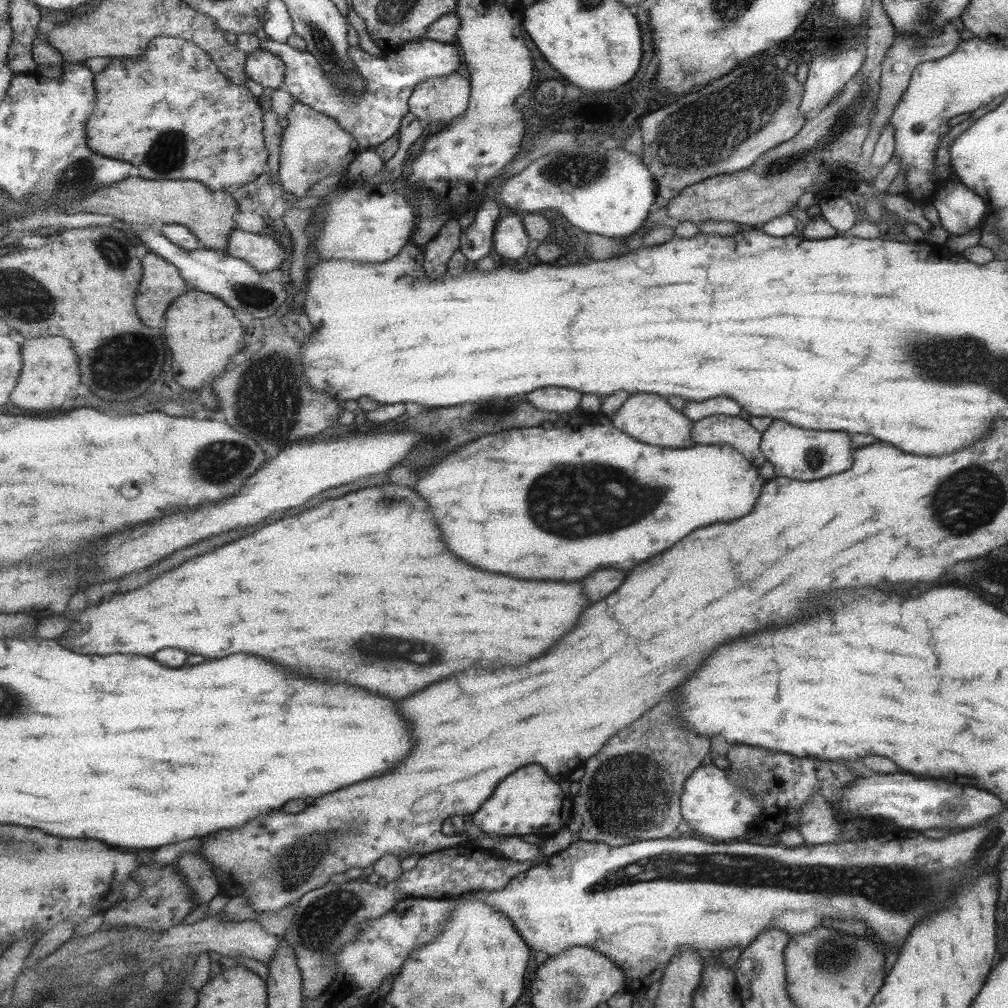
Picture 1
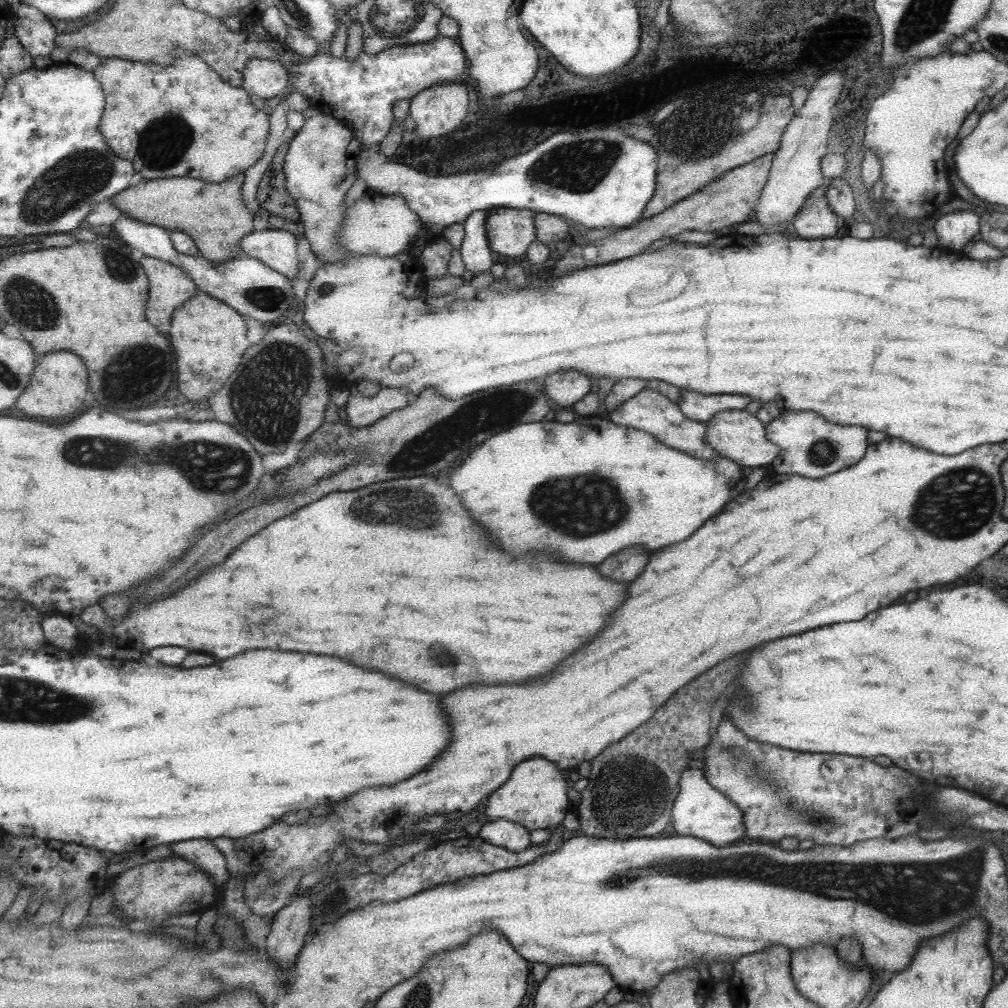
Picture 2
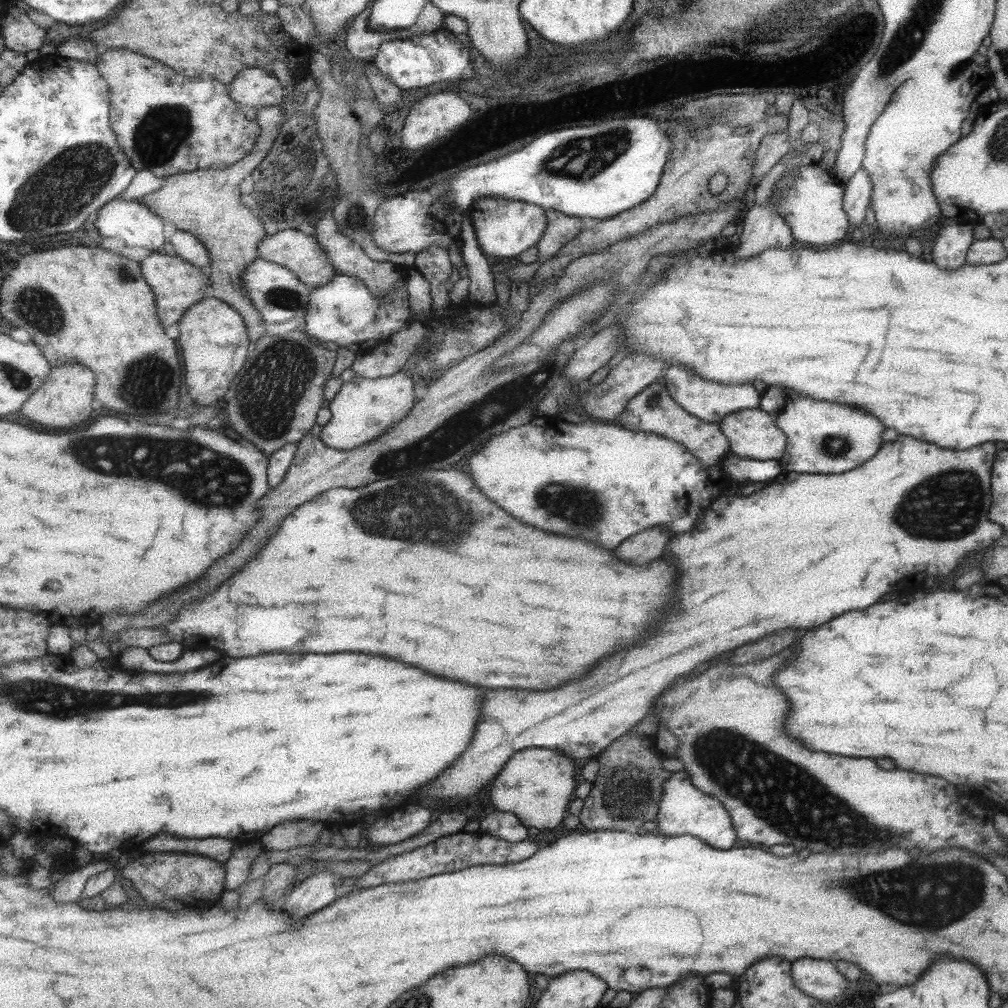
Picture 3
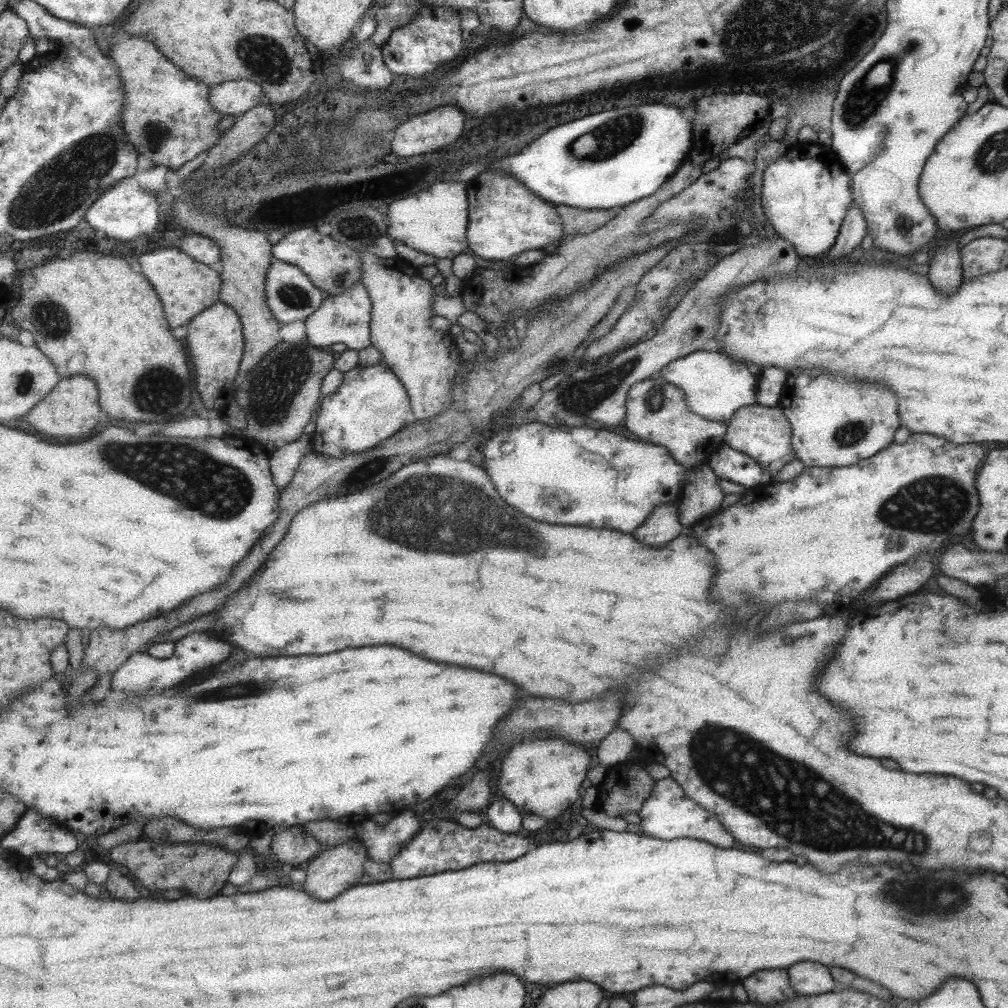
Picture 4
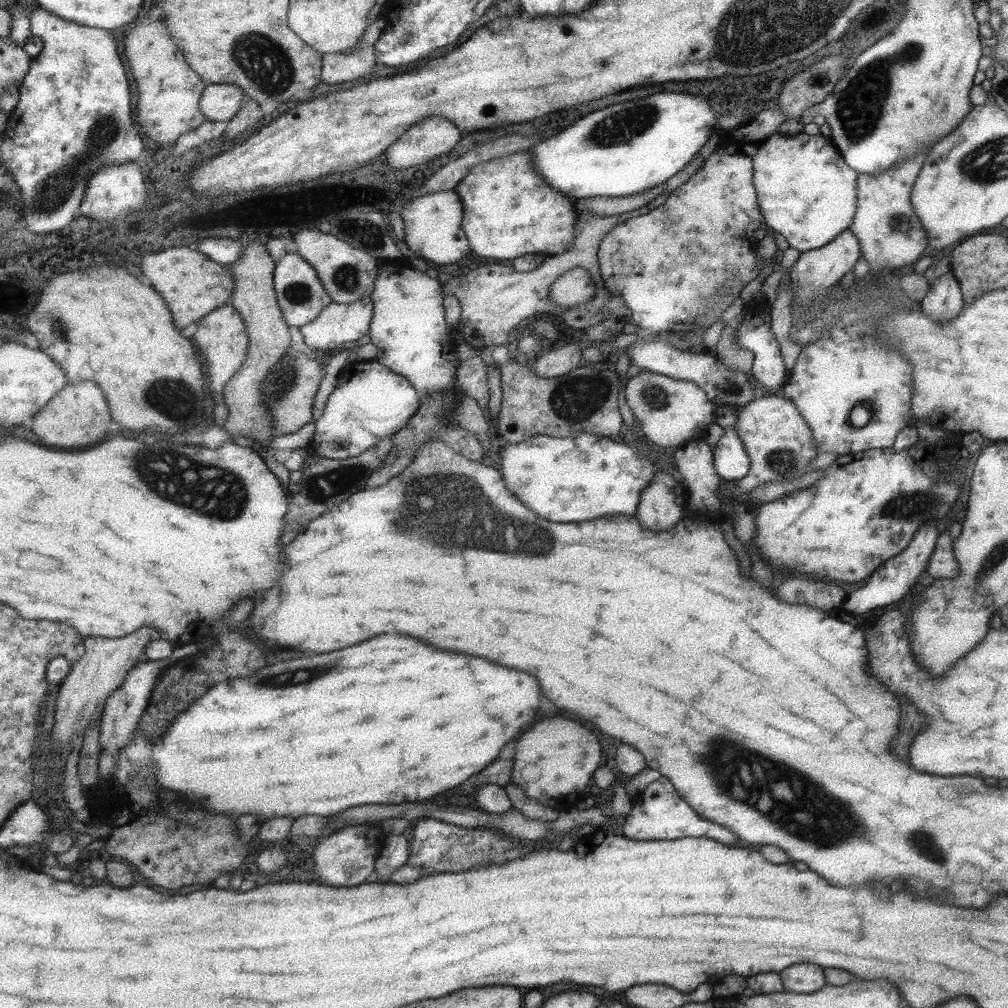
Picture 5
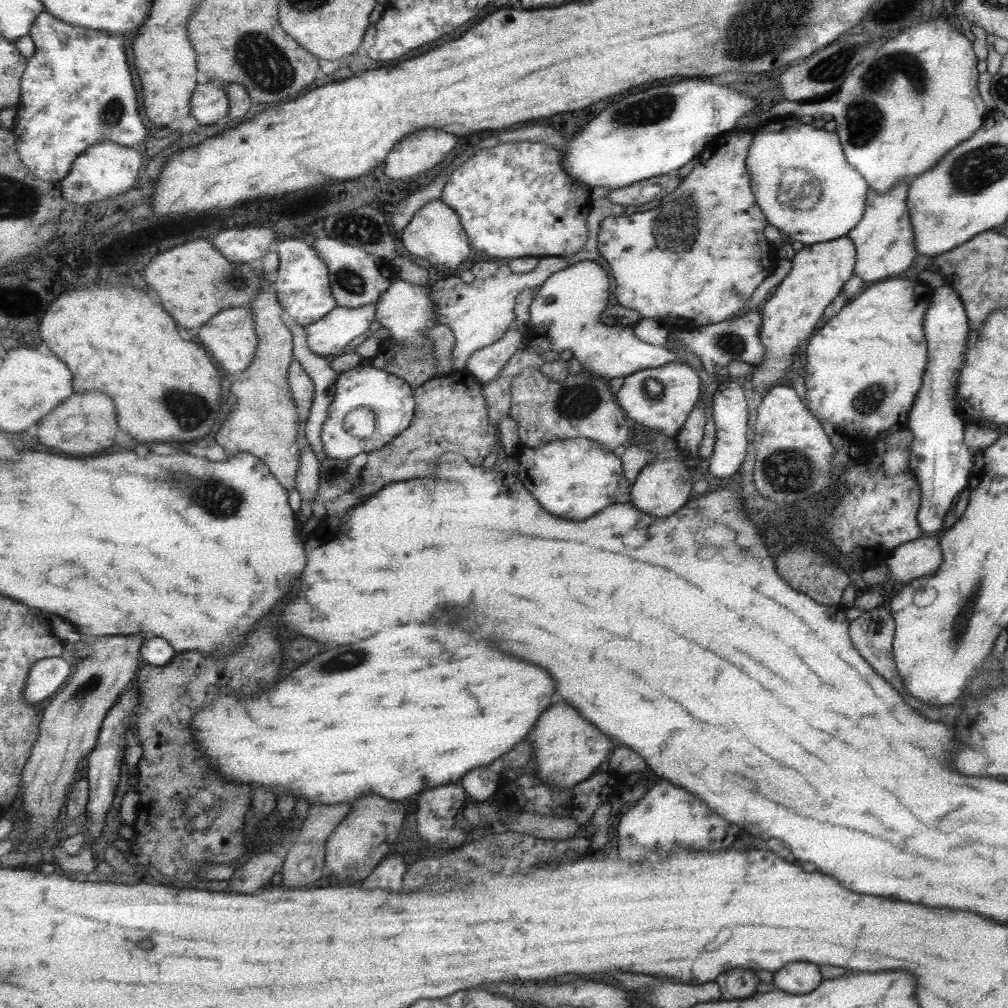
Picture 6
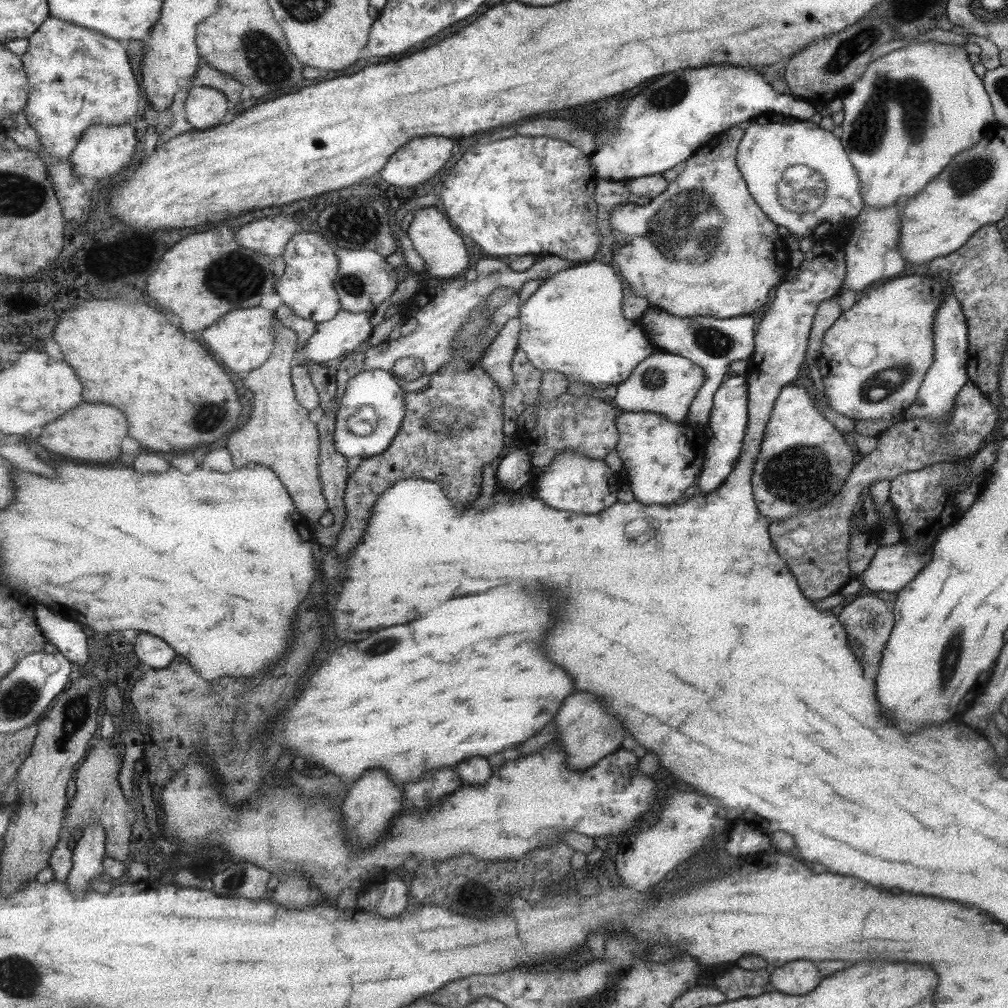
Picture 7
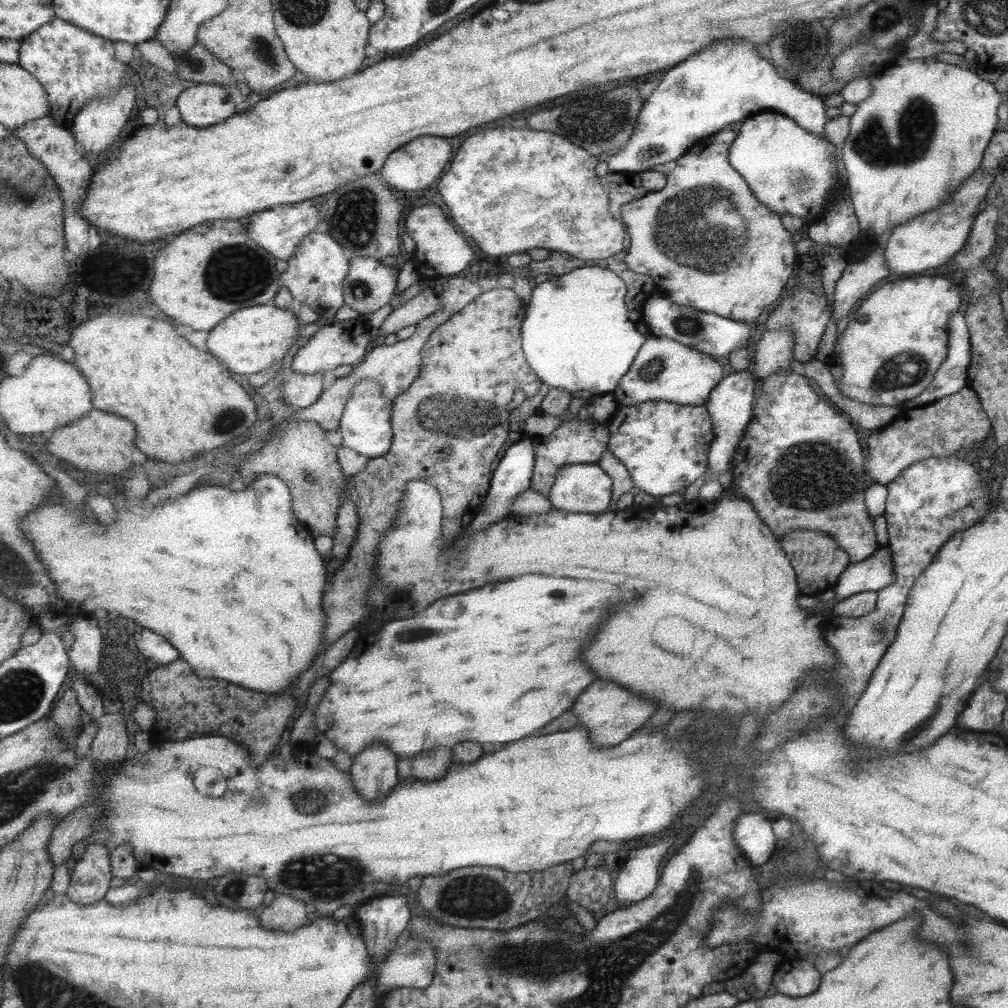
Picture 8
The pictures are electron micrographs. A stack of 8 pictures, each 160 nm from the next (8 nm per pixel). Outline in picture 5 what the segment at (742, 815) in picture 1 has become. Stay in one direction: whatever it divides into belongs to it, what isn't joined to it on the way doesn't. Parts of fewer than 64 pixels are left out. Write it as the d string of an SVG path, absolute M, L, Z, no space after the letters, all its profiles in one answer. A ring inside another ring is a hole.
M664 776L649 783L644 790L628 803L621 825L622 836L629 840L675 840L685 837L711 838L725 846L733 846L737 835L719 823L700 816L676 793L671 782Z

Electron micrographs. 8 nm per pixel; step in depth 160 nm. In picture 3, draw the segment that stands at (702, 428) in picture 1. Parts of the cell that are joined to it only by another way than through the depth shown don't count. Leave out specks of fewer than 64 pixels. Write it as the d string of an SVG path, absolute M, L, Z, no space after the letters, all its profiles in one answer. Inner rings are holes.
M759 408L738 410L727 414L717 423L722 433L728 438L730 452L741 458L762 461L776 459L778 461L784 454L784 449L787 448L787 438L784 432L777 427L777 422L767 411Z

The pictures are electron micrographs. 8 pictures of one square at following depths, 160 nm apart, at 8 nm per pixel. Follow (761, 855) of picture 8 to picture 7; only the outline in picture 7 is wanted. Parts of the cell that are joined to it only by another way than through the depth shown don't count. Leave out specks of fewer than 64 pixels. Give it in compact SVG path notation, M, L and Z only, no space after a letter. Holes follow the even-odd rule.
M737 820L733 822L733 826L729 826L728 841L723 844L723 848L737 860L774 850L769 835L742 820Z

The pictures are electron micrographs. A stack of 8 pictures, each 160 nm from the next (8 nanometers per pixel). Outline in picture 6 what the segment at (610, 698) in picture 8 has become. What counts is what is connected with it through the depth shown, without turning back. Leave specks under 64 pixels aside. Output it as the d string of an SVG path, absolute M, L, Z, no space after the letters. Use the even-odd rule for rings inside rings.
M559 700L551 708L541 714L537 728L529 734L529 742L533 744L533 760L537 762L538 778L549 782L549 786L569 788L584 781L593 774L593 770L601 764L601 760L609 754L609 740L605 733L599 732L597 726L583 718L574 706Z

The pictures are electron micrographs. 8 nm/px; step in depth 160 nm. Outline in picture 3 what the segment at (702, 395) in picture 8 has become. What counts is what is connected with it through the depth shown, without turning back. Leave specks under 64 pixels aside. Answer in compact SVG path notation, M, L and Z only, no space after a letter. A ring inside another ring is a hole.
M652 383L641 390L628 402L624 412L615 420L617 420L617 424L621 424L621 427L625 427L627 430L649 432L680 443L705 468L719 464L731 449L728 445L728 438L722 433L718 423L703 422L689 414L675 402L663 384Z

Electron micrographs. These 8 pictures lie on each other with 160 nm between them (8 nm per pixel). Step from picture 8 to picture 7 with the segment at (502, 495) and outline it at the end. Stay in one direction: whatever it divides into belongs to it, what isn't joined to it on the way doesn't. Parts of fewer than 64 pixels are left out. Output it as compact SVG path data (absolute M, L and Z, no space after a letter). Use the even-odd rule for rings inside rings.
M511 447L511 452L501 459L496 474L496 486L507 492L516 492L529 483L531 478L531 456L525 448Z

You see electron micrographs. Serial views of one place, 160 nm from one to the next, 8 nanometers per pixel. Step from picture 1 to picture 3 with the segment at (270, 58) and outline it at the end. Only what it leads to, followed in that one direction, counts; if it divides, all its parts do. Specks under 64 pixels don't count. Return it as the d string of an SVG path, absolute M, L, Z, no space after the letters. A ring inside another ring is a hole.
M247 67L229 87L231 98L245 108L271 107L281 104L285 99L281 81L264 68Z

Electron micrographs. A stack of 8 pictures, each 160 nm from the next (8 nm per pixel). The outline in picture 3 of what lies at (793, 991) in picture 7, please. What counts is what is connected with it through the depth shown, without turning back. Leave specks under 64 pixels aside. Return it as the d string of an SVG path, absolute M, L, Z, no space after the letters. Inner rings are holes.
M801 958L791 964L793 964L792 982L806 995L821 1002L827 998L843 996L843 990L847 988L847 984L843 976L835 972L833 964L823 960L811 960L811 958Z

